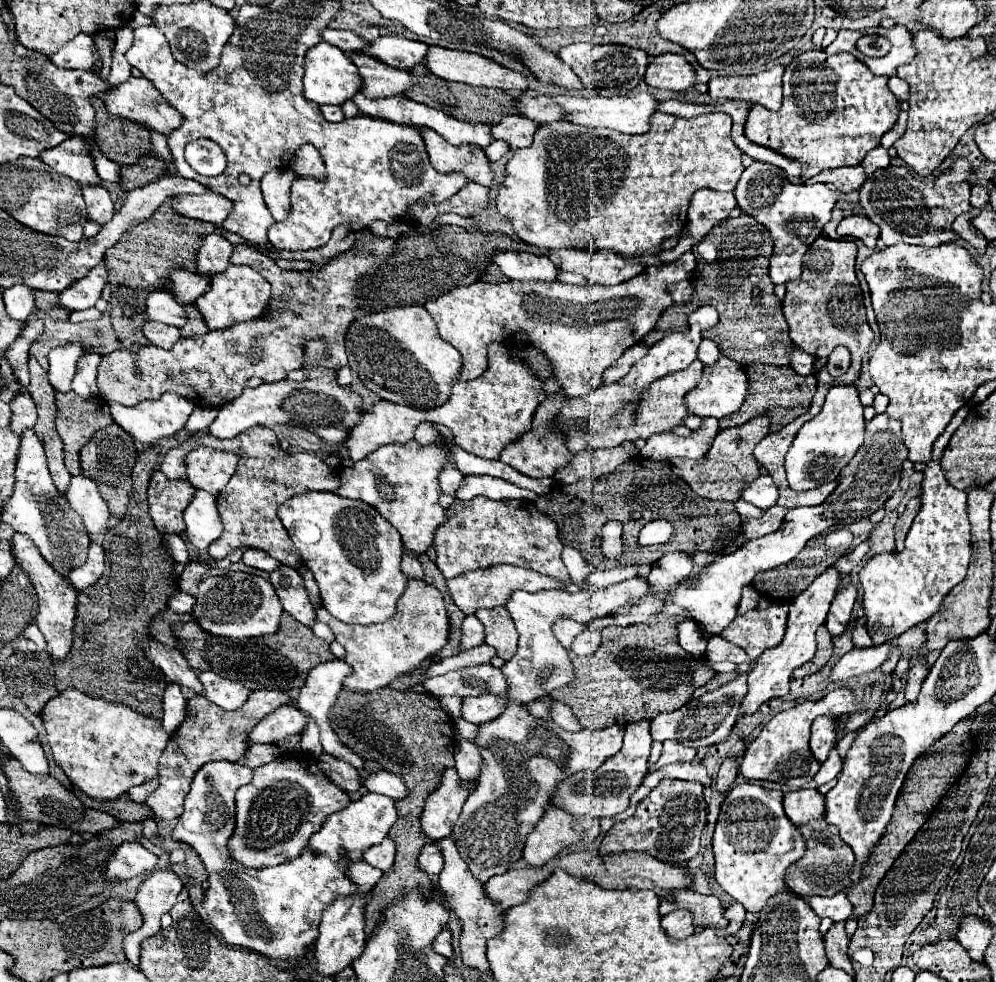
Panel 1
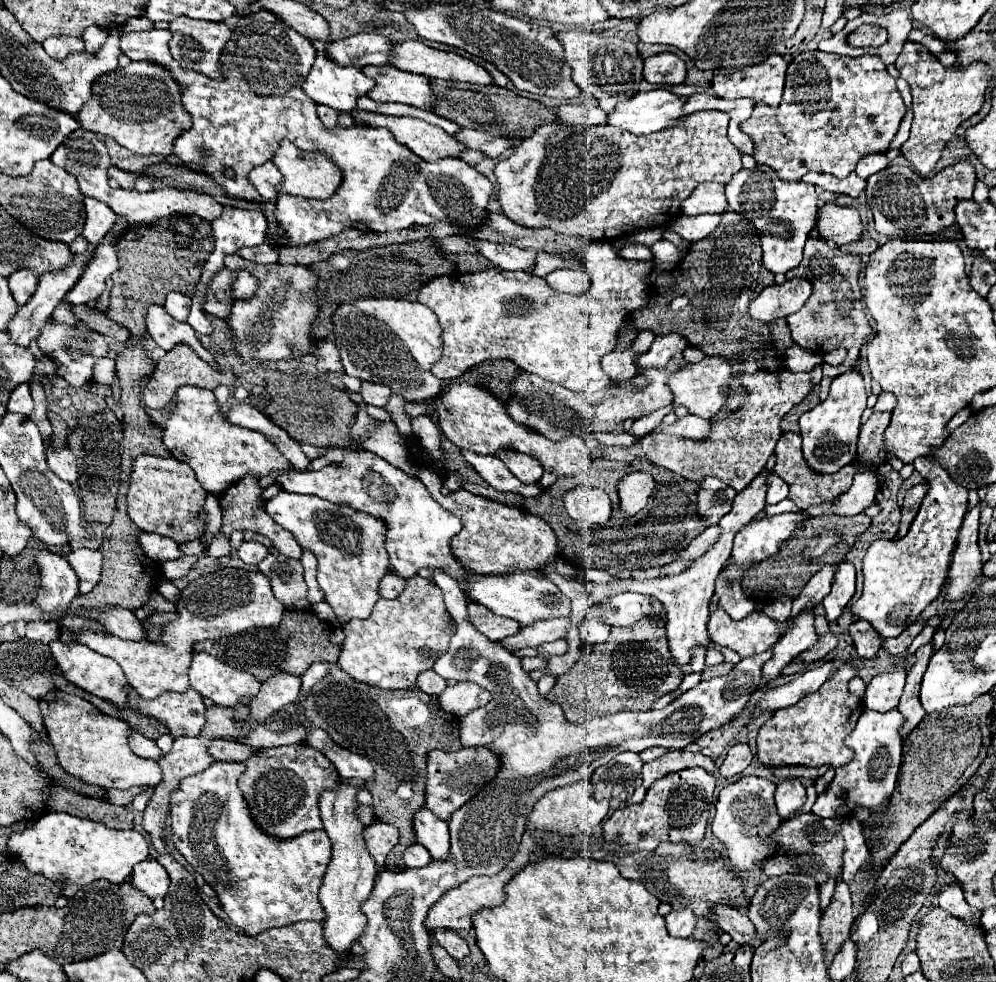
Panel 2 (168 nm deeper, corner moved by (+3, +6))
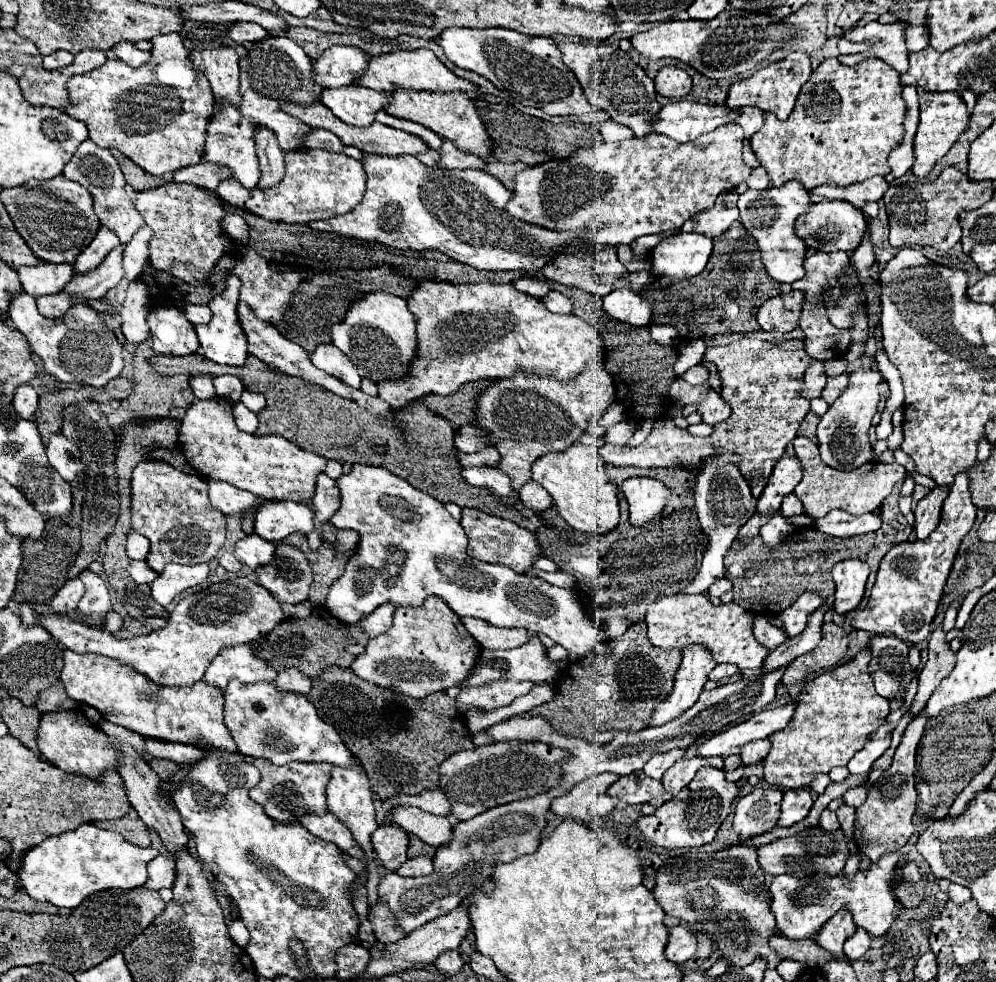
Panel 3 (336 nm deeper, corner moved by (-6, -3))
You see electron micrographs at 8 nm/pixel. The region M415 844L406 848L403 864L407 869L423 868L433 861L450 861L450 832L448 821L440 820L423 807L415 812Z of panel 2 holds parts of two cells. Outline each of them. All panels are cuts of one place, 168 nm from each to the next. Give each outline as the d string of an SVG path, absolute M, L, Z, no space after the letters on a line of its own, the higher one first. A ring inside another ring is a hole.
M423 807L415 812L414 831L419 844L426 847L433 861L450 861L450 832L448 821L440 820Z
M418 841L406 848L404 852L403 864L407 866L407 869L423 868L430 862L433 862L430 852Z

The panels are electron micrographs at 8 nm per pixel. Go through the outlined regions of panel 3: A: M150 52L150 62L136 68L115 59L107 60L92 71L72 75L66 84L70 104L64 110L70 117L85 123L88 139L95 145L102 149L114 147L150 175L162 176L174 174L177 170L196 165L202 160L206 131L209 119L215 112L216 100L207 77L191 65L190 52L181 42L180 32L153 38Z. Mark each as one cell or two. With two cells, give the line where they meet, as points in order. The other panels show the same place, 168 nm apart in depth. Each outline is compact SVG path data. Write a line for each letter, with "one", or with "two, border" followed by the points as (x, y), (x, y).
A: one

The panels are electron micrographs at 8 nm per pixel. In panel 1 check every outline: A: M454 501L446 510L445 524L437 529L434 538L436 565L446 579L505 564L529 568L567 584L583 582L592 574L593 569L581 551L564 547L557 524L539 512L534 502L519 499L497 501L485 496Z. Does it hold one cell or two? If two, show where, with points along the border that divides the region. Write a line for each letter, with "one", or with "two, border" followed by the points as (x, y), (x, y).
A: two, border (564, 547), (561, 552), (561, 558), (571, 581)

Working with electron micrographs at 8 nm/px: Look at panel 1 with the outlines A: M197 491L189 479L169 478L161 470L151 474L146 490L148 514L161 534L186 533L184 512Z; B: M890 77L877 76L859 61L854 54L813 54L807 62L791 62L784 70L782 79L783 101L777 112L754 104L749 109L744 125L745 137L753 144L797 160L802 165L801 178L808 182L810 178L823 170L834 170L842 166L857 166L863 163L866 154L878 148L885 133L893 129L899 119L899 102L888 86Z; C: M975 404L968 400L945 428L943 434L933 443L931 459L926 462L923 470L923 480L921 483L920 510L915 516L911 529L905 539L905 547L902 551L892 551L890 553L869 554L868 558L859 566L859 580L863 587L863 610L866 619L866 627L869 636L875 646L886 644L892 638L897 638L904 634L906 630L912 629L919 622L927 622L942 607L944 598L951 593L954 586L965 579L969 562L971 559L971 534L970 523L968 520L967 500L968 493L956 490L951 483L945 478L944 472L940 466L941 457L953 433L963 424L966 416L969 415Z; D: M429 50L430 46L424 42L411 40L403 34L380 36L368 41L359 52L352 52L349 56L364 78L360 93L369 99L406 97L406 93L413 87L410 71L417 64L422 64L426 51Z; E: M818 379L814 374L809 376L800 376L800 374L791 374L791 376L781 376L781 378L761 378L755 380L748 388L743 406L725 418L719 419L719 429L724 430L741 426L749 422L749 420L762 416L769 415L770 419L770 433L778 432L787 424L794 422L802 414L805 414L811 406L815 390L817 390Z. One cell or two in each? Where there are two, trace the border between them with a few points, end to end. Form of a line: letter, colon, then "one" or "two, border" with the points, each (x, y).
A: one
B: one
C: one
D: two, border (359, 51), (375, 57), (386, 65), (409, 71)
E: one

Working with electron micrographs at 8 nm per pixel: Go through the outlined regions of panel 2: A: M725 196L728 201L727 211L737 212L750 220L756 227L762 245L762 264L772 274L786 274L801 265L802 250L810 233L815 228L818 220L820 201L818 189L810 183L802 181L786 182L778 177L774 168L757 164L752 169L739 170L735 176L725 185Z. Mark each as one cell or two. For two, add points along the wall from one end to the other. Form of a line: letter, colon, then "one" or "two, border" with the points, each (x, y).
A: one

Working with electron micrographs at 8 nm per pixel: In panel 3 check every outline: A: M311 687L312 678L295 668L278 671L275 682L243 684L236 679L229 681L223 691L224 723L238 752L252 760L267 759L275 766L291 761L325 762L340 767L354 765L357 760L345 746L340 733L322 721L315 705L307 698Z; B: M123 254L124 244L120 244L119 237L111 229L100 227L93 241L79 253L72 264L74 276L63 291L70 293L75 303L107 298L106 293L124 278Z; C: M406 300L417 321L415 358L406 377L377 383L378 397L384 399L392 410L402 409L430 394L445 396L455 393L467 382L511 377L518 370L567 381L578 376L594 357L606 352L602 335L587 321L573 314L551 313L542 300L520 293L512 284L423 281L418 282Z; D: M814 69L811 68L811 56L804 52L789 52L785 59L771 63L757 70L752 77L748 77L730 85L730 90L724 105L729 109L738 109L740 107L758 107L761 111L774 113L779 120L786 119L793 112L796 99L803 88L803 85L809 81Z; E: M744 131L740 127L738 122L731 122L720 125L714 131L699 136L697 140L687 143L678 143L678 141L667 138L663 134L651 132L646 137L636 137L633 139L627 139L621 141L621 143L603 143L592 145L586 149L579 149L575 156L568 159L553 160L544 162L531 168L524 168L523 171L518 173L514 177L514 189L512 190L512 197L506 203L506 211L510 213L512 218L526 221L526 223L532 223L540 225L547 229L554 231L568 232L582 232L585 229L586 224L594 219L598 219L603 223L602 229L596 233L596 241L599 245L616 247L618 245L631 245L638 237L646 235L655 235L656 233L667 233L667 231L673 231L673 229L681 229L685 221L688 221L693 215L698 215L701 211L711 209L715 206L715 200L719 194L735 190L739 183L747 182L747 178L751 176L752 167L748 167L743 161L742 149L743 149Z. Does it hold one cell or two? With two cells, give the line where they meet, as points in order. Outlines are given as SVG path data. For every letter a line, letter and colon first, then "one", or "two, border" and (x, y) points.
A: two, border (275, 682), (276, 686), (284, 691), (299, 692), (306, 696)
B: two, border (120, 244), (92, 270), (74, 276)
C: one
D: one
E: one

